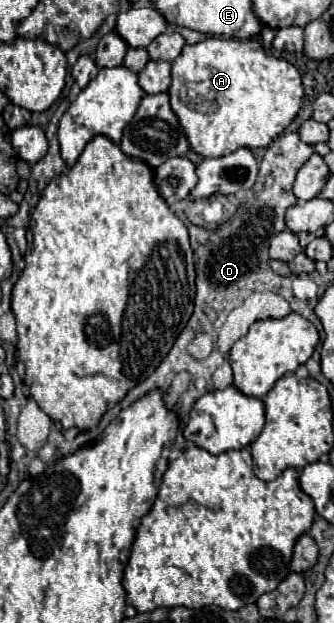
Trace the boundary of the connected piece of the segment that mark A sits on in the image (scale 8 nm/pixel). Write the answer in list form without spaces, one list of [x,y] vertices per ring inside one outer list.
[[[212,36],[204,42],[182,48],[180,56],[172,62],[172,86],[168,96],[174,114],[182,122],[182,130],[190,142],[190,148],[202,158],[218,158],[232,154],[238,148],[254,150],[270,146],[270,142],[278,138],[278,134],[282,134],[298,114],[304,90],[298,70],[286,60],[264,54],[262,42],[258,38],[238,40]]]

